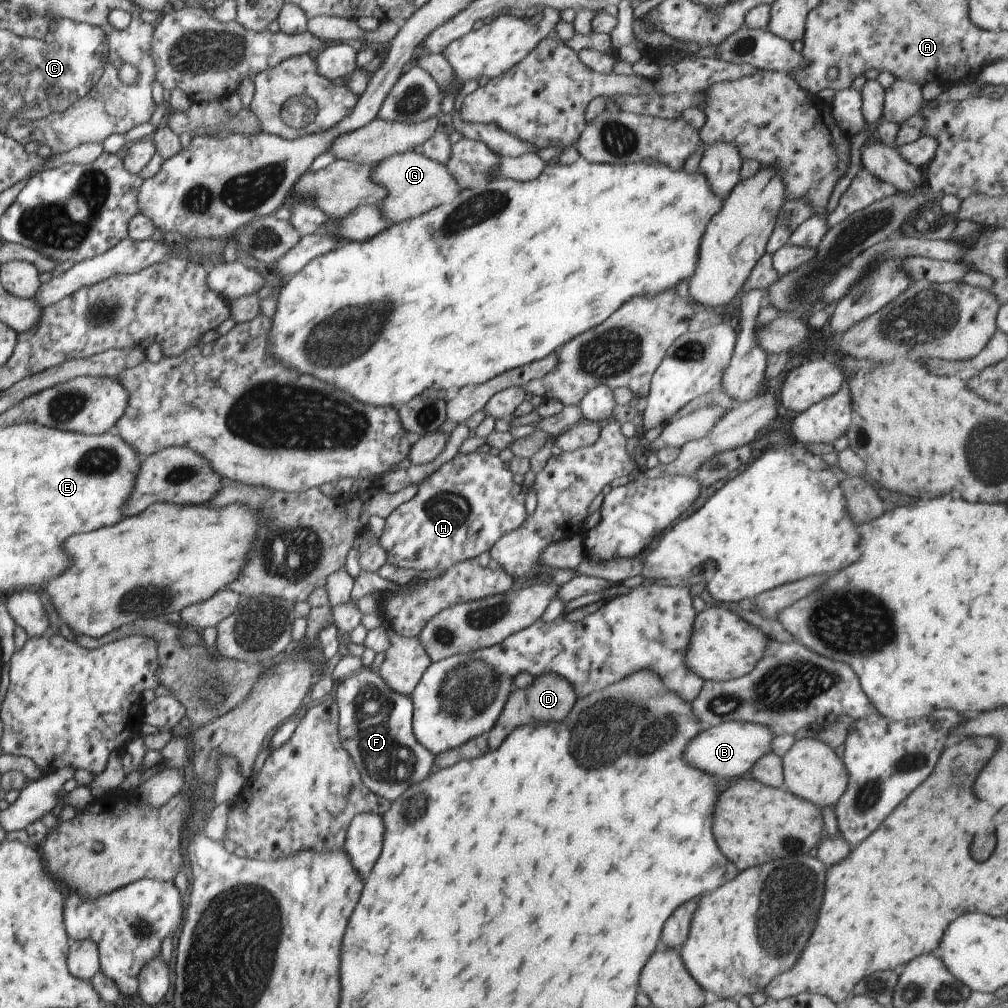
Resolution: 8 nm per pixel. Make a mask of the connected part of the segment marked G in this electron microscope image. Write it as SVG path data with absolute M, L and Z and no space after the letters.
M419 149L401 152L376 163L371 168L371 179L387 191L378 204L388 227L418 218L425 212L450 202L462 190L442 163L428 158Z

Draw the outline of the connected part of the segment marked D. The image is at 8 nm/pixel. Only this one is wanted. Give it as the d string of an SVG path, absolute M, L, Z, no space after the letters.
M554 672L535 676L533 683L526 688L513 687L498 720L488 731L489 750L496 750L516 727L527 725L530 721L563 721L577 699L577 692L570 682Z

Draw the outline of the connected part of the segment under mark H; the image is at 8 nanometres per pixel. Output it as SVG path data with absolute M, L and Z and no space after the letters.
M477 451L470 454L458 453L454 458L445 462L429 477L426 477L420 482L418 492L414 498L411 498L407 503L402 503L396 510L392 511L392 514L389 514L385 518L385 526L382 535L378 539L378 544L386 551L387 562L394 564L394 566L426 572L426 570L436 570L436 568L448 569L452 565L462 561L476 560L482 552L490 552L492 546L494 546L502 536L516 530L516 528L527 519L526 508L524 507L526 495L523 493L523 488L512 480L513 475L510 469L504 468L504 464L499 456L495 456L489 452Z

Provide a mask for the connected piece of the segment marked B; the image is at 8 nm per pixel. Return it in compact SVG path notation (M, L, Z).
M726 721L716 726L706 727L696 737L689 742L685 748L684 758L703 770L722 778L737 780L744 776L748 770L756 764L764 755L772 753L772 740L775 734L766 726L760 723Z

